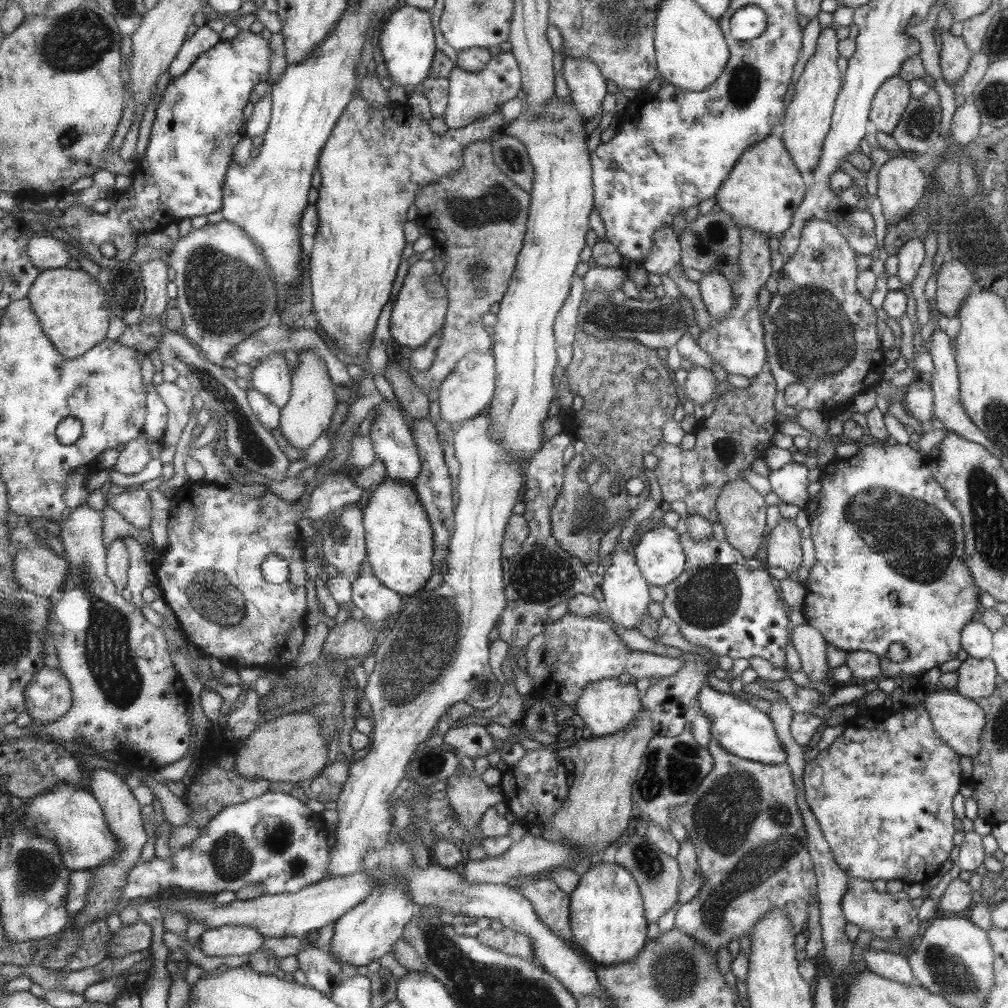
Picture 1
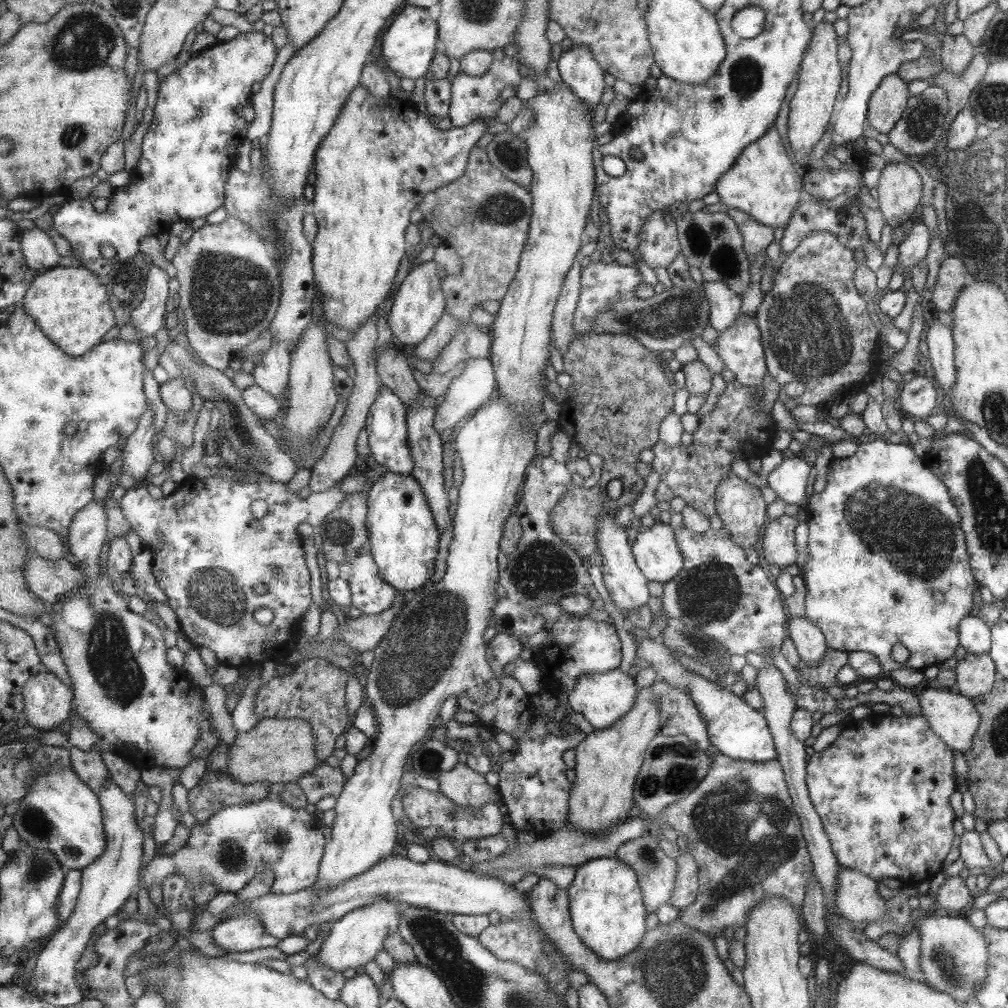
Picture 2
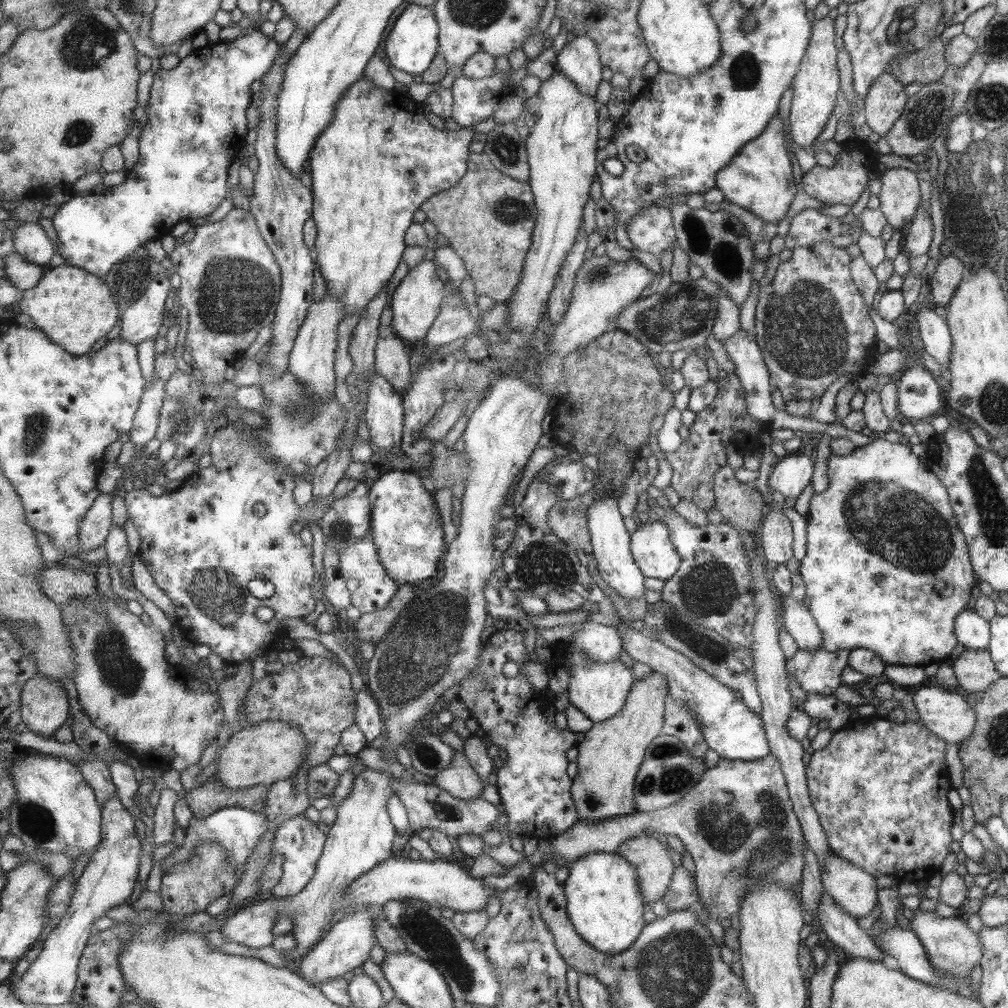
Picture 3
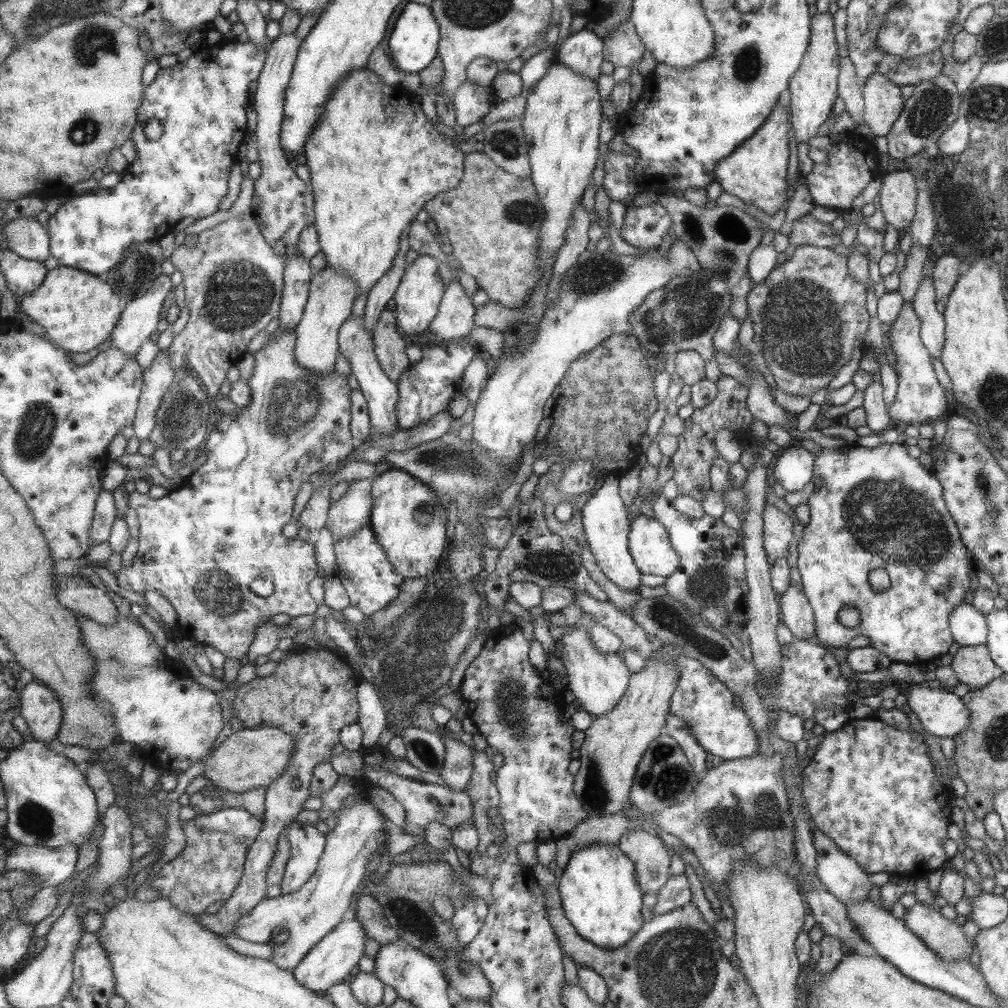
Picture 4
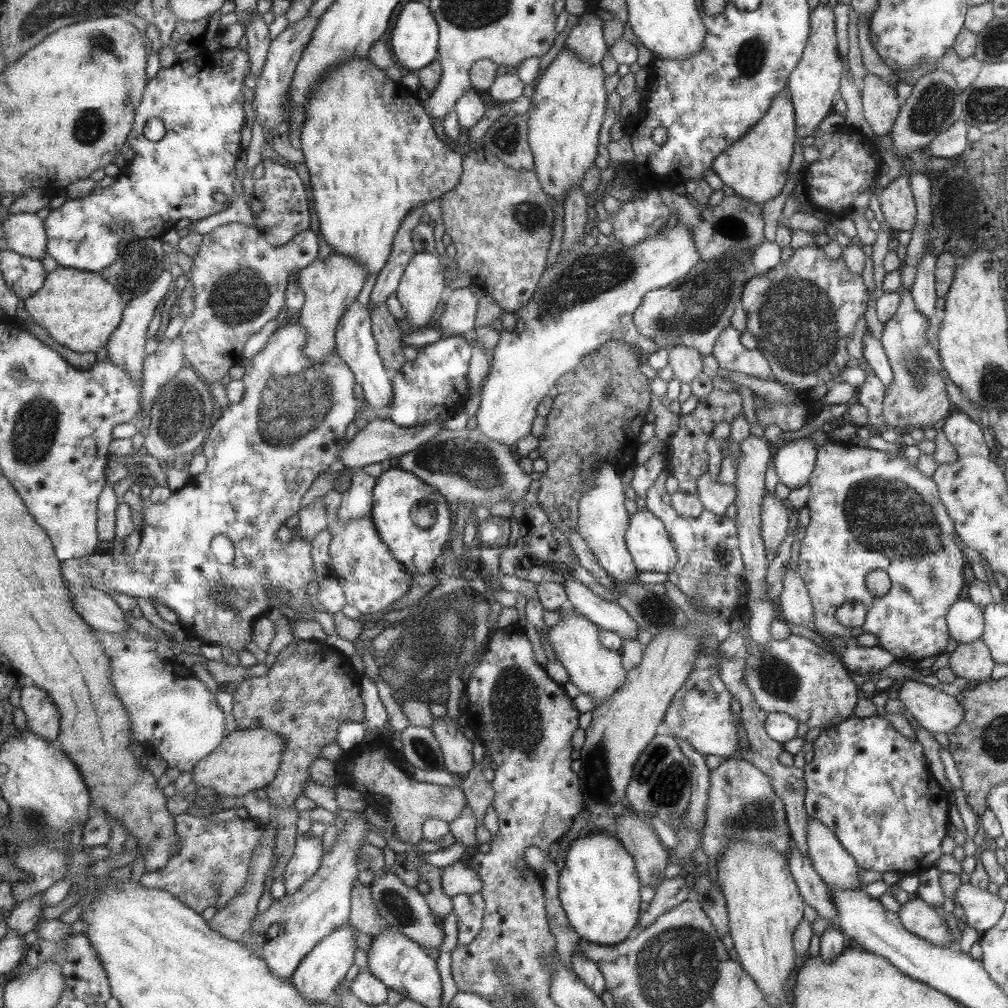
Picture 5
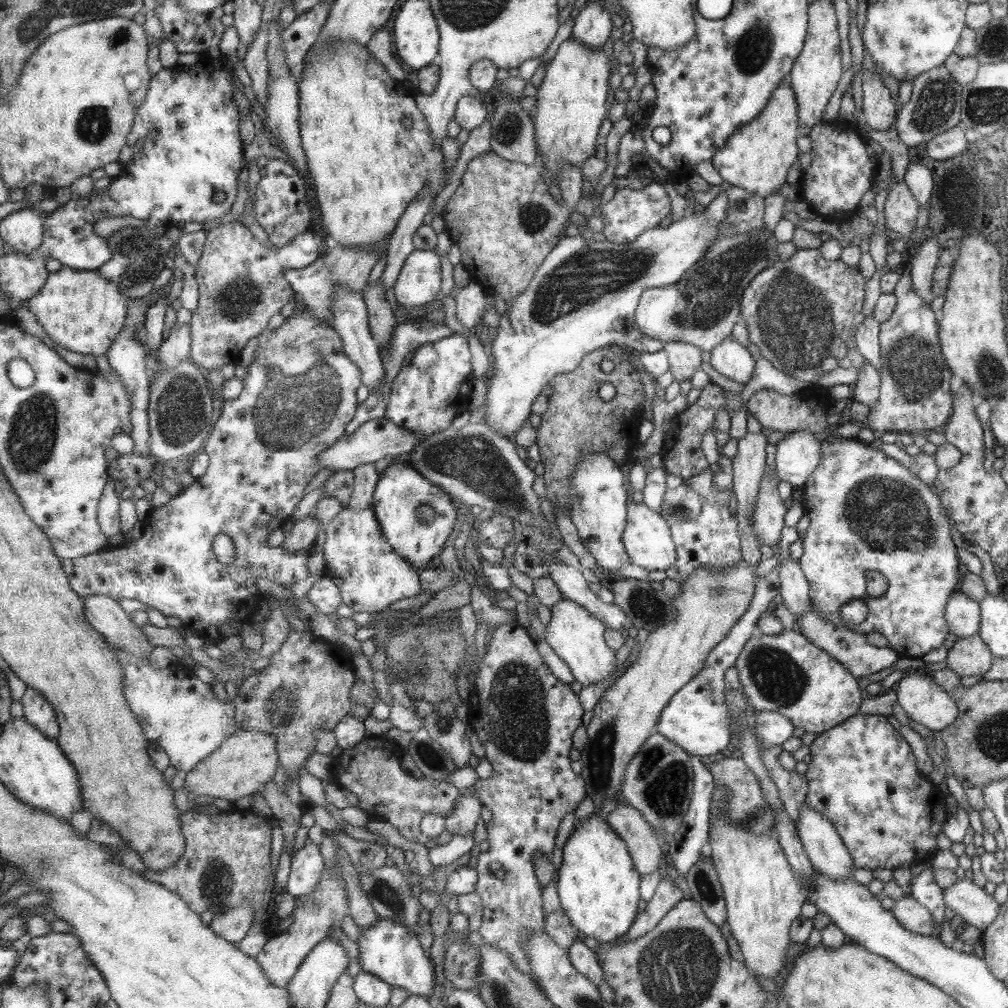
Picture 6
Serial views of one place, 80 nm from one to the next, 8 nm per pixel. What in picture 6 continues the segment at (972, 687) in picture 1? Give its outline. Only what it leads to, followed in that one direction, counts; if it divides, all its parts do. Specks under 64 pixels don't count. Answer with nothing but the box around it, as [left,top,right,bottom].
[945,633,993,677]

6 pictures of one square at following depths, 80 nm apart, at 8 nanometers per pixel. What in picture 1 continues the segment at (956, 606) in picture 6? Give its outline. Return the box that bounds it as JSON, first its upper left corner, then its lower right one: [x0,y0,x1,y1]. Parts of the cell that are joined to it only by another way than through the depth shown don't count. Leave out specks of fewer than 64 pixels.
[960,620,992,659]

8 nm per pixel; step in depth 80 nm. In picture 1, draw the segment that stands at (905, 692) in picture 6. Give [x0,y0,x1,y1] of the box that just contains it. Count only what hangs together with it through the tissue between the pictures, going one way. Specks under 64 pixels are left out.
[922,690,986,758]

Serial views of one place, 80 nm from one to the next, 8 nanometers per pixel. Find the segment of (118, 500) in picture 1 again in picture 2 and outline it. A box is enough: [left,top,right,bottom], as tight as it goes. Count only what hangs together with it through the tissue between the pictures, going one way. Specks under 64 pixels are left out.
[121,439,355,668]

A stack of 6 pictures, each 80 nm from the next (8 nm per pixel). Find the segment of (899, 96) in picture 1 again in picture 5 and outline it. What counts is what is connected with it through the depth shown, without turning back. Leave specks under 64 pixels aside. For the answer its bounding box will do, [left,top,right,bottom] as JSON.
[861,74,901,136]

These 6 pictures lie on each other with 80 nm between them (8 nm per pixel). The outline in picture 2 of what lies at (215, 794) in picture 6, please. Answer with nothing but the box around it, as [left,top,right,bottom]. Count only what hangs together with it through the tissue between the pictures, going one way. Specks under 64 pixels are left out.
[228,718,321,784]

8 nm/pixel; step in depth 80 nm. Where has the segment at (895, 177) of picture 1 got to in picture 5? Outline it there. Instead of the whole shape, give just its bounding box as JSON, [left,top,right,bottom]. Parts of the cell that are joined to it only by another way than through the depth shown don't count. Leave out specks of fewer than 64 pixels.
[877,175,915,232]

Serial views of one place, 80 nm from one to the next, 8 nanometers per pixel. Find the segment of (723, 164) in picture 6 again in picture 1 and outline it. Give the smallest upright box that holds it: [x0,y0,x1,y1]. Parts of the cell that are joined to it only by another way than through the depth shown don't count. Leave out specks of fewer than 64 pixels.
[714,131,806,240]

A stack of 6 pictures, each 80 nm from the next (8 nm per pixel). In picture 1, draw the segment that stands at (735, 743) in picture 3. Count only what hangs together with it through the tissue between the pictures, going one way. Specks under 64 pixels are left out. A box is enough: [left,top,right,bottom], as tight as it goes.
[696,685,786,764]

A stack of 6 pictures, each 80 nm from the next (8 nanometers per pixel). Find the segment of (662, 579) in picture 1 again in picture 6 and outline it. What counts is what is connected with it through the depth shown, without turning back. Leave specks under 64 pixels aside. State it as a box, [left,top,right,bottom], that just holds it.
[623,502,677,571]

